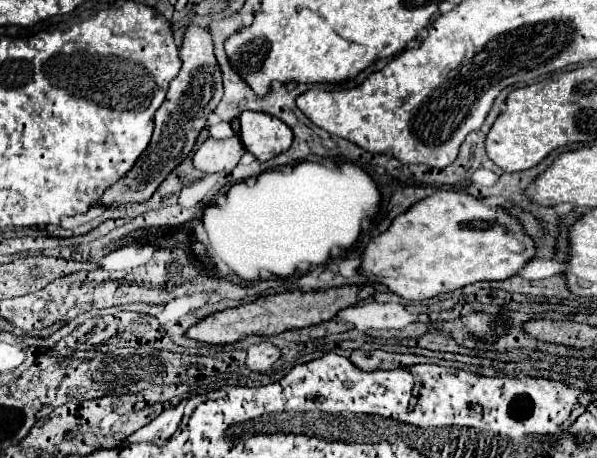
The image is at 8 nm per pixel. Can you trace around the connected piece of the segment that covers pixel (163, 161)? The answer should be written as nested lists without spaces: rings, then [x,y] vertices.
[[[189,26],[183,38],[183,46],[179,50],[179,58],[183,62],[181,72],[177,78],[169,82],[169,90],[165,96],[165,102],[161,108],[155,112],[155,130],[153,138],[147,146],[147,150],[139,156],[135,166],[115,182],[115,186],[109,186],[99,198],[99,206],[125,206],[125,204],[135,204],[135,202],[147,202],[151,194],[157,190],[159,182],[167,178],[183,158],[193,150],[195,140],[199,132],[203,130],[207,122],[207,114],[213,112],[217,102],[223,96],[223,82],[221,82],[221,70],[213,54],[213,40],[211,32],[199,26]]]

